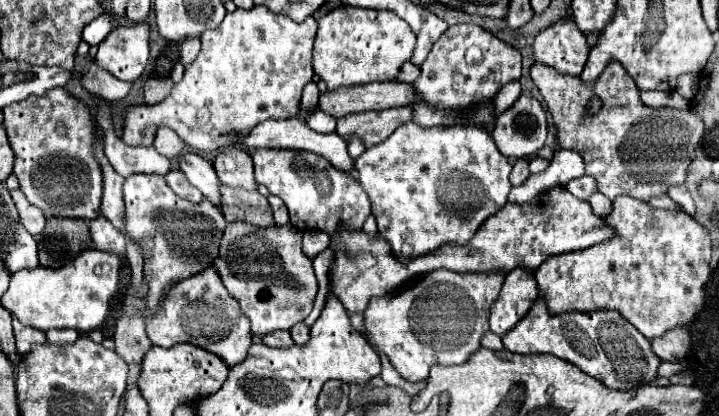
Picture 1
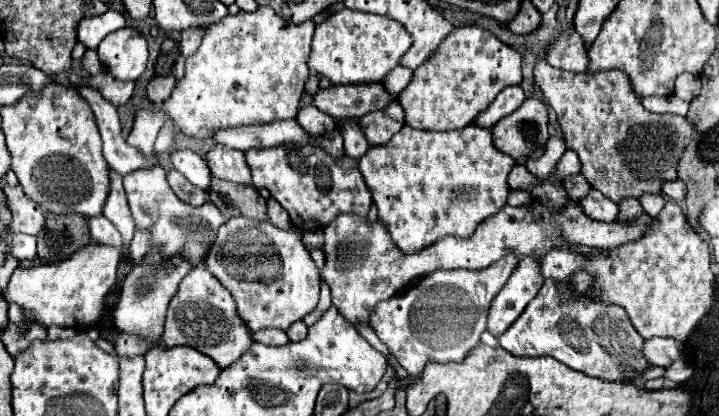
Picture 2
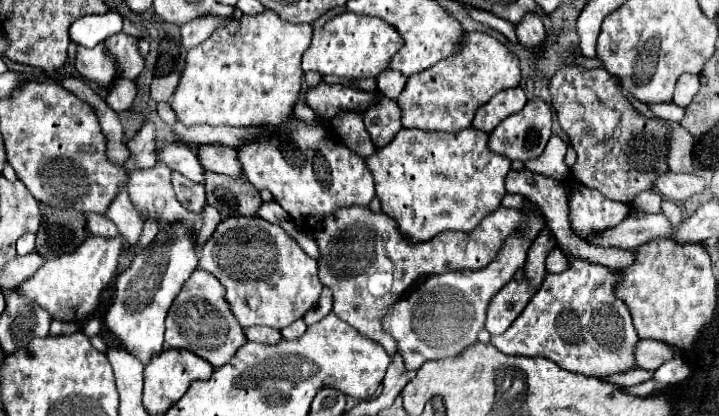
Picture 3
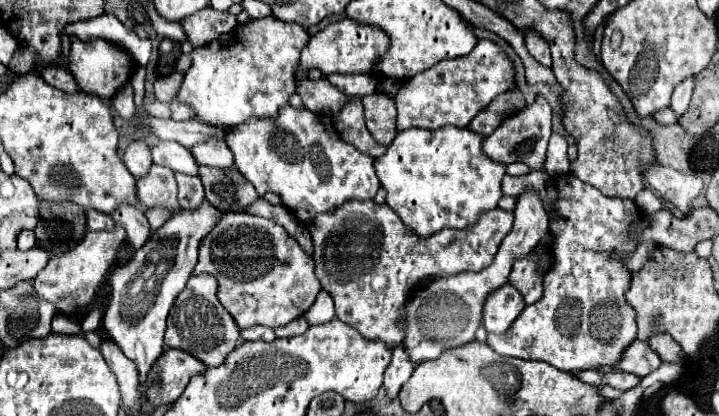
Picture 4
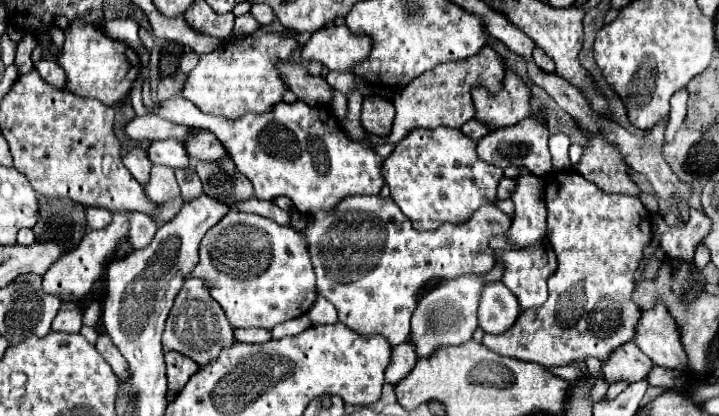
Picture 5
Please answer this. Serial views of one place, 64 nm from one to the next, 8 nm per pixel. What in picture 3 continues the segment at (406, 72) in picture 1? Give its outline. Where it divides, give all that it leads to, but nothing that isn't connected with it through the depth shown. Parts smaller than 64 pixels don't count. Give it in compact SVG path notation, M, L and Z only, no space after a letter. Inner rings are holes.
M386 70L384 74L380 74L380 76L376 78L378 90L380 90L384 96L392 98L392 100L396 100L396 98L400 96L406 80L408 80L408 78L406 78L402 72L396 72L396 70Z

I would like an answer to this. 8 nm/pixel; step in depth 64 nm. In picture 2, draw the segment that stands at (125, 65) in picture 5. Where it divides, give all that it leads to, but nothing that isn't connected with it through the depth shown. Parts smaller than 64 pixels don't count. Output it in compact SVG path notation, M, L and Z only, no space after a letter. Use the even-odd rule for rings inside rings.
M86 50L84 58L82 58L82 64L84 64L84 68L86 68L90 74L98 74L98 72L104 72L104 66L100 64L96 50Z

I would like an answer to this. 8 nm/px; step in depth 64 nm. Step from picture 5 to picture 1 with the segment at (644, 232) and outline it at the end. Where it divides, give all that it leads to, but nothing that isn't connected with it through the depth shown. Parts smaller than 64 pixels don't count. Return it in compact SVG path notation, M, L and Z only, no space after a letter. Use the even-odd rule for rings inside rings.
M598 192L598 196L592 196L588 202L590 202L592 210L594 210L598 216L606 214L606 212L608 212L608 208L610 208L610 204L612 204L612 202L610 202L604 194L600 194L600 192ZM536 300L528 316L524 316L508 334L504 334L502 342L506 350L518 354L554 354L578 366L582 372L590 374L612 390L632 390L644 384L654 384L658 378L658 366L662 364L662 360L652 352L650 340L640 334L628 320L624 320L616 310L600 310L586 314L568 312L552 316L546 310L546 304L542 300Z

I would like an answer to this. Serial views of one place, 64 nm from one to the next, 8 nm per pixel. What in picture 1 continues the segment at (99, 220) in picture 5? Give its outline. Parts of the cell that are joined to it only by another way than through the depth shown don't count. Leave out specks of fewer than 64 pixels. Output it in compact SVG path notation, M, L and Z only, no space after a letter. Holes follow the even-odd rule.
M102 214L90 222L90 234L98 250L112 252L122 258L126 256L126 236L122 236L120 230L112 228L112 222L108 222Z

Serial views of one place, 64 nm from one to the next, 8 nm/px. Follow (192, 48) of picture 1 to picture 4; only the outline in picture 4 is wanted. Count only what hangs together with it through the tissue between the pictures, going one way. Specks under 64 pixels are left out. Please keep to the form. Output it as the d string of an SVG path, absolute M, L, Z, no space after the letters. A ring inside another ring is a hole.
M204 8L196 12L194 16L188 16L188 20L182 22L186 38L192 46L208 44L212 36L220 36L224 32L230 32L236 28L236 16L228 12L218 12L214 8Z

